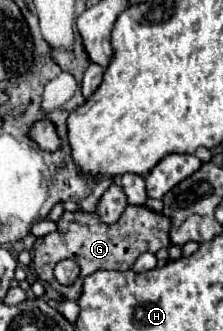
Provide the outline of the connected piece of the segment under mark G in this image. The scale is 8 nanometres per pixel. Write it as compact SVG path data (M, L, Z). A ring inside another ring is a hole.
M127 206L123 216L115 224L105 224L97 214L89 214L89 212L81 212L81 210L63 212L57 222L57 230L51 232L49 236L45 236L43 240L39 240L35 256L33 256L33 266L35 266L35 272L41 282L51 284L51 288L55 288L67 300L77 302L77 298L83 292L83 280L87 276L91 276L93 272L97 272L97 270L125 272L131 268L131 264L137 260L139 254L157 250L157 246L167 248L169 244L171 244L169 218L163 214L151 212L145 206ZM65 258L71 258L81 266L81 274L75 280L75 284L71 284L71 286L57 284L57 280L53 276L55 264Z

